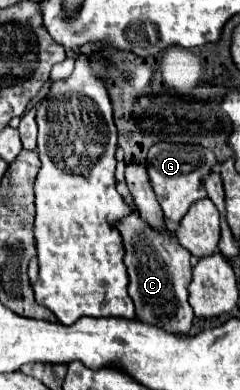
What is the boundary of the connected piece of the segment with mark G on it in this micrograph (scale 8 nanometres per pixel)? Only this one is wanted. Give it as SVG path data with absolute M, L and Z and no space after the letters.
M159 143L153 145L147 153L147 173L153 185L153 191L157 195L157 201L171 221L181 221L187 213L189 205L197 199L203 199L207 195L203 187L205 175L215 167L215 155L199 145L175 145L175 143Z

